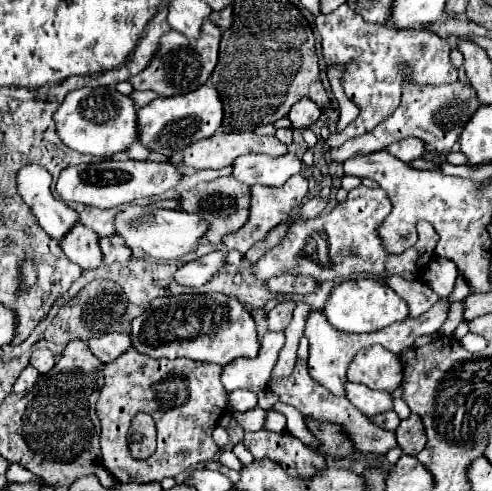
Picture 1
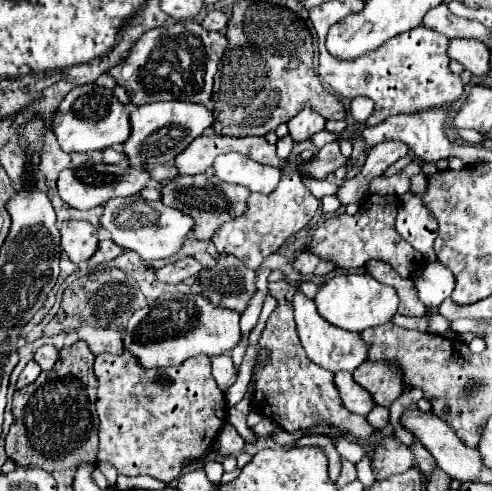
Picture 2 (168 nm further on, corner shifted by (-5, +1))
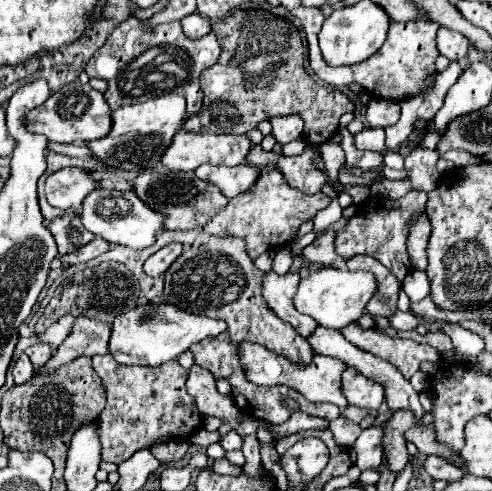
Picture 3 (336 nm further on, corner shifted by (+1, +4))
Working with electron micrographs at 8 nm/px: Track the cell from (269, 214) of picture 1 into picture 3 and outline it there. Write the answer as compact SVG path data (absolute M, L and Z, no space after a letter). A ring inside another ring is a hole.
M264 168L260 180L256 182L256 188L232 198L228 206L204 226L204 232L212 236L236 236L246 240L246 252L254 260L262 252L286 246L296 234L298 226L304 220L312 220L316 212L320 212L328 204L330 198L326 194L304 194L296 188L290 188L278 168Z

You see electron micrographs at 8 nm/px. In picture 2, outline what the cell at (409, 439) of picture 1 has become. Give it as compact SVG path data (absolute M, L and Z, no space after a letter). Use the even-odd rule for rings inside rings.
M414 441L414 445L412 445L412 453L414 453L414 457L416 457L416 465L422 469L422 473L424 475L430 475L438 465L434 463L434 457L418 443L418 441Z

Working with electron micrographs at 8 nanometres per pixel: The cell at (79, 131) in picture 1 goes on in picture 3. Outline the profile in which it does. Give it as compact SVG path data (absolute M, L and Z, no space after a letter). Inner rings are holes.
M78 80L60 88L44 102L40 108L28 114L28 130L34 134L44 134L50 142L74 144L74 142L90 142L108 136L112 130L112 110L98 90L90 84L80 84Z

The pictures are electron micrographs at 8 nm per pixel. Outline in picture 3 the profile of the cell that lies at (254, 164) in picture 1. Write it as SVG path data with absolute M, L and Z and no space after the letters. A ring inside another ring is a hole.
M202 164L196 168L196 176L200 180L208 180L228 196L234 198L242 192L248 192L260 178L260 168L252 164L224 166L224 164Z

